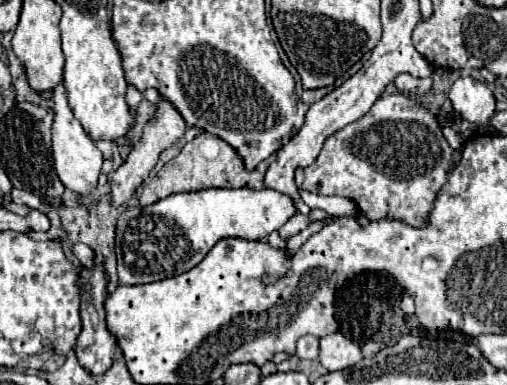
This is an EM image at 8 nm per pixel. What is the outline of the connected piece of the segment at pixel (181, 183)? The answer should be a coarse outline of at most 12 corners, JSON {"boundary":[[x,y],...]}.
{"boundary":[[197,135],[143,189],[147,207],[209,187],[263,189],[223,139]]}

